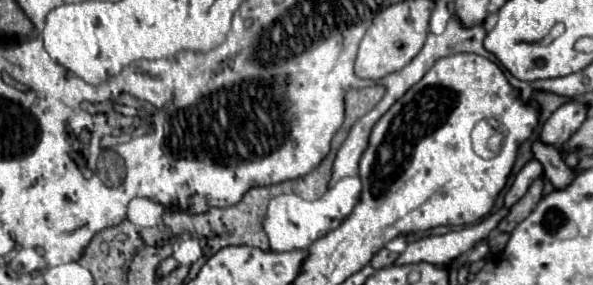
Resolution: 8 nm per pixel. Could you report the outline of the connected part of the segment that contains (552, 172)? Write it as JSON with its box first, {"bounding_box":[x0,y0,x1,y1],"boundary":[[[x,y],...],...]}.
{"bounding_box":[532,141,572,187],"boundary":[[[534,141],[532,153],[544,165],[544,175],[550,179],[554,187],[566,187],[572,181],[572,169],[562,161],[562,155],[556,147],[546,145],[542,141]]]}

